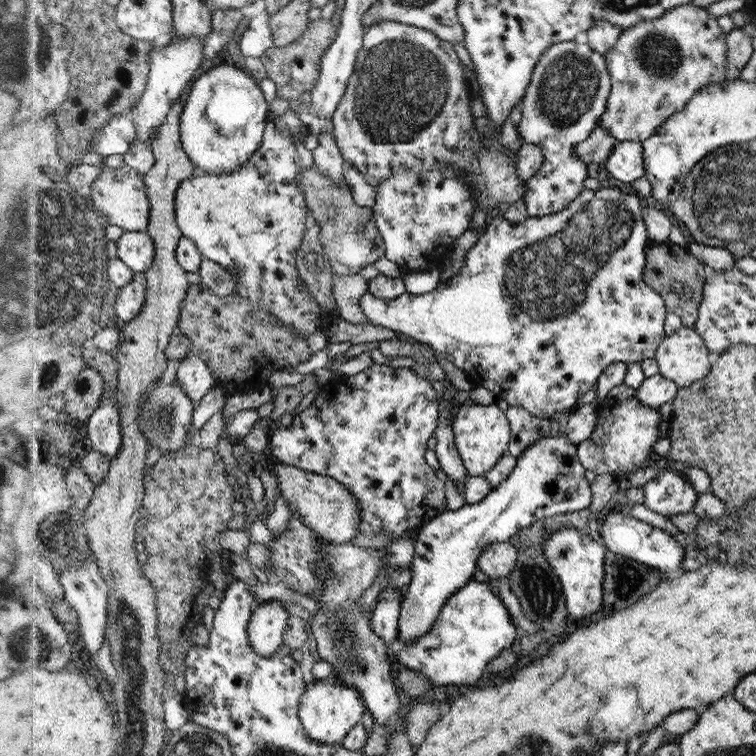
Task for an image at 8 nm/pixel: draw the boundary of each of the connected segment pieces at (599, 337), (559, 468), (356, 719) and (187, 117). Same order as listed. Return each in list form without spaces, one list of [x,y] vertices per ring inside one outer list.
[[[616,187],[600,188],[600,190],[585,188],[579,195],[580,198],[576,197],[576,202],[568,205],[568,210],[564,210],[564,214],[554,214],[552,218],[529,216],[521,223],[512,223],[502,216],[490,219],[481,231],[478,243],[466,253],[457,274],[446,283],[440,282],[432,292],[421,295],[406,292],[394,300],[376,298],[366,292],[360,298],[360,309],[366,315],[367,322],[392,329],[397,333],[404,333],[418,342],[429,344],[434,350],[441,352],[448,362],[463,370],[473,388],[488,388],[490,392],[494,392],[496,402],[504,400],[510,407],[522,407],[538,418],[550,418],[560,412],[568,412],[574,406],[574,402],[578,402],[580,396],[596,384],[598,376],[603,375],[603,370],[607,366],[616,362],[641,363],[646,358],[655,358],[656,348],[659,348],[660,342],[664,340],[667,305],[664,298],[652,290],[643,278],[644,267],[647,264],[648,234],[645,222],[642,220],[640,198],[632,194],[624,194]]]
[[[561,431],[556,436],[542,438],[528,446],[526,452],[517,458],[516,466],[510,476],[500,485],[493,488],[480,502],[464,505],[455,511],[444,511],[440,516],[432,519],[417,537],[414,544],[414,558],[410,564],[411,584],[404,589],[404,600],[399,611],[397,648],[411,647],[424,633],[432,629],[443,605],[456,593],[468,580],[478,576],[479,556],[484,548],[496,541],[508,541],[524,527],[535,524],[544,517],[557,514],[583,511],[588,513],[592,502],[591,488],[589,486],[590,474],[579,460],[579,451],[568,436]]]
[[[333,677],[311,678],[306,691],[300,697],[299,719],[302,720],[308,734],[316,741],[328,743],[328,745],[334,745],[334,743],[340,745],[343,744],[344,737],[361,723],[364,710],[362,695],[358,693],[356,687],[344,685],[342,681],[336,681]]]
[[[231,62],[200,73],[183,115],[183,144],[196,167],[221,176],[236,173],[253,160],[272,120],[270,103],[259,83],[244,67]]]

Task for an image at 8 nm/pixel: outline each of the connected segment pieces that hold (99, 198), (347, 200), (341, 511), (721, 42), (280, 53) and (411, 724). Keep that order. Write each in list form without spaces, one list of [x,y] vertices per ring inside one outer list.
[[[126,164],[115,170],[105,166],[102,177],[91,185],[93,202],[100,213],[104,213],[110,224],[118,225],[125,232],[145,232],[149,230],[152,204],[147,192],[146,176]]]
[[[315,164],[303,174],[296,183],[306,196],[306,204],[316,219],[320,232],[320,243],[328,255],[333,273],[342,275],[359,274],[365,266],[374,265],[384,256],[383,236],[379,234],[375,215],[370,207],[359,206],[352,198],[349,186],[338,186],[336,182],[325,178]]]
[[[279,461],[266,469],[270,469],[276,475],[278,487],[284,495],[284,501],[286,501],[290,512],[298,513],[300,519],[308,525],[308,529],[318,533],[324,542],[341,545],[348,543],[354,536],[358,536],[360,533],[358,522],[360,522],[362,505],[338,479],[312,474],[312,472]]]
[[[688,3],[667,10],[660,18],[640,20],[628,30],[621,30],[616,44],[608,50],[605,58],[611,73],[611,95],[607,110],[599,126],[606,128],[617,141],[645,142],[667,122],[668,117],[680,113],[699,90],[710,83],[726,79],[727,33],[719,25],[719,18],[706,7]]]
[[[320,18],[309,21],[309,25],[298,40],[285,47],[274,47],[264,53],[264,62],[269,77],[276,81],[277,97],[282,99],[299,99],[312,90],[319,77],[323,54],[338,36],[338,29],[331,21]]]
[[[422,703],[413,706],[409,710],[409,714],[405,717],[406,734],[412,746],[420,746],[428,731],[440,721],[440,712],[438,706],[431,703]]]

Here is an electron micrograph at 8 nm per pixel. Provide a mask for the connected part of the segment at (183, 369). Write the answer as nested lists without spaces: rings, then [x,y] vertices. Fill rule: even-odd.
[[[190,352],[188,357],[180,362],[177,372],[177,384],[182,385],[197,404],[217,384],[212,367],[206,363],[204,358],[194,352]]]

